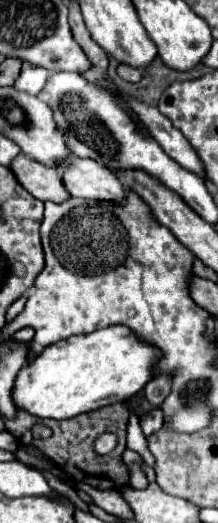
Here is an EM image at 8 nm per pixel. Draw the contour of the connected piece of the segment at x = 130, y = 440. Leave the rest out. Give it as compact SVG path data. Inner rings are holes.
M131 415L127 425L127 448L139 453L145 463L154 467L155 460L148 449L147 439L139 425L139 417Z

